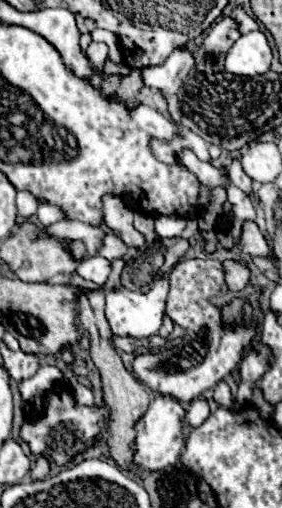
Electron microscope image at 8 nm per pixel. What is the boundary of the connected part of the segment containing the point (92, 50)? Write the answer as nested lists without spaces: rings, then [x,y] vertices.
[[[92,42],[86,50],[88,62],[92,64],[92,76],[88,76],[90,84],[96,84],[96,88],[102,84],[102,72],[104,72],[104,62],[106,62],[106,44],[102,42]]]

